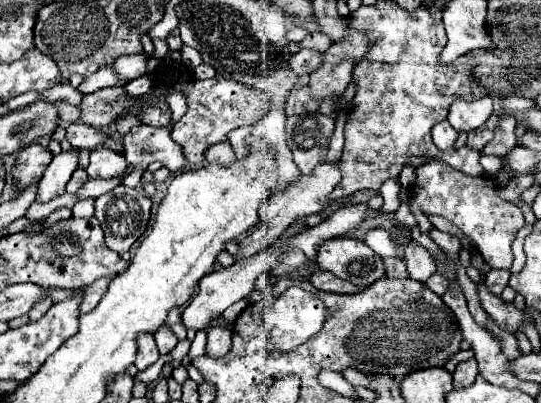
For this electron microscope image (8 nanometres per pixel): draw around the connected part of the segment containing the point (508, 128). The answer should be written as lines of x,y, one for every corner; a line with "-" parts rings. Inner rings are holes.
497,113
499,115
499,127
495,129
495,137
491,143
487,143
487,147
483,147
483,155
497,155
499,159
503,159
503,155
507,155
507,151
511,151
517,145
517,137
515,137
515,115
505,115
505,113

